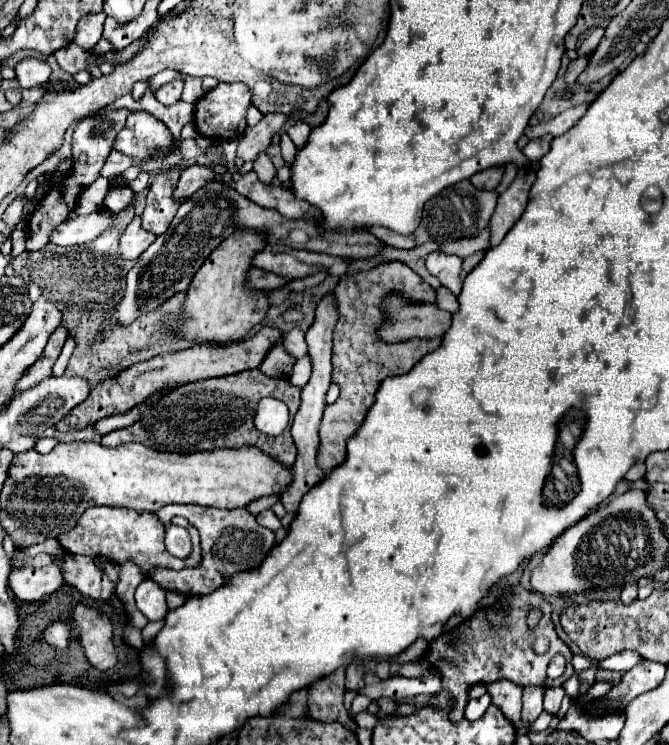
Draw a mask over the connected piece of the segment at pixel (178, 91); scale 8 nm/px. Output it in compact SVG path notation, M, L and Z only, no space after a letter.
M174 79L166 85L162 85L158 91L156 91L156 99L162 103L162 105L174 105L176 101L180 101L180 95L182 95L182 79Z

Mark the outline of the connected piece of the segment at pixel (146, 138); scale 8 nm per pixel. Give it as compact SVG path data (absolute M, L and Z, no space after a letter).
M136 111L128 115L124 129L118 133L114 149L146 161L152 157L152 149L158 149L156 157L168 157L172 153L172 143L174 137L160 119L148 111Z

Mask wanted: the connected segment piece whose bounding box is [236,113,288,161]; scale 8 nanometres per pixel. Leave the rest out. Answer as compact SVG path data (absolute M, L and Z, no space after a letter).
M268 113L260 119L260 123L256 127L248 127L246 133L242 135L242 139L238 141L236 157L242 161L254 161L258 153L266 151L272 135L284 125L286 119L288 119L288 115Z

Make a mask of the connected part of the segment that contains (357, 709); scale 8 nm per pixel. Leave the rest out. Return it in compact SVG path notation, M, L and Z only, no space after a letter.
M358 693L358 695L354 697L354 701L352 701L352 707L350 707L350 713L352 713L352 721L355 724L356 715L358 715L358 713L362 713L362 711L366 711L366 709L368 709L368 705L370 705L370 699L368 699L366 695Z

